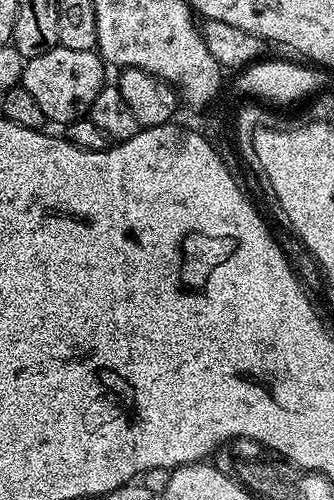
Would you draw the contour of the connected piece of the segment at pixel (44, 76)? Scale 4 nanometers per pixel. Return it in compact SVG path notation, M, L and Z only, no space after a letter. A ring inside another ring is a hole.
M62 47L51 48L46 54L31 57L24 66L22 87L30 90L34 102L38 102L45 121L52 120L63 126L71 120L81 119L106 86L104 80L106 65L93 50L66 50Z

